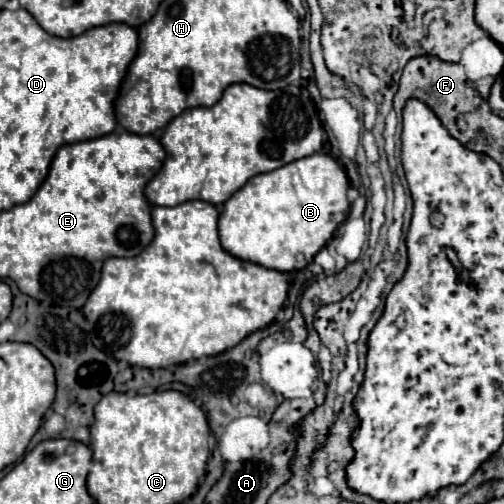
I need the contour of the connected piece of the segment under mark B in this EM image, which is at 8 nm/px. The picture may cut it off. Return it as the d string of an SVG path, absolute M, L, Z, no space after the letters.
M312 154L300 160L294 160L278 170L258 174L242 186L234 196L230 196L220 212L218 218L218 234L222 248L238 260L248 260L260 264L264 268L272 268L278 272L294 272L306 268L316 252L332 240L336 228L346 220L350 210L348 200L348 176L344 168L328 154Z

